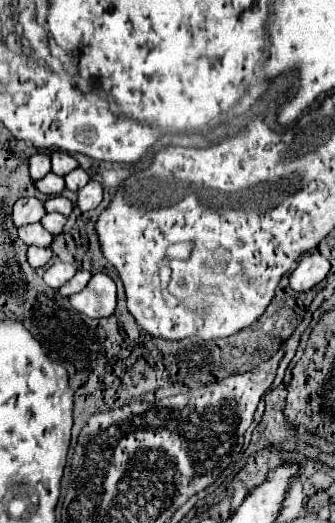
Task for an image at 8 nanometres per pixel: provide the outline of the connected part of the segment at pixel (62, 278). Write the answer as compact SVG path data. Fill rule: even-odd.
M55 263L47 269L47 273L43 275L45 283L51 287L51 289L59 289L61 285L65 285L73 275L77 273L77 269L71 265L71 263Z

